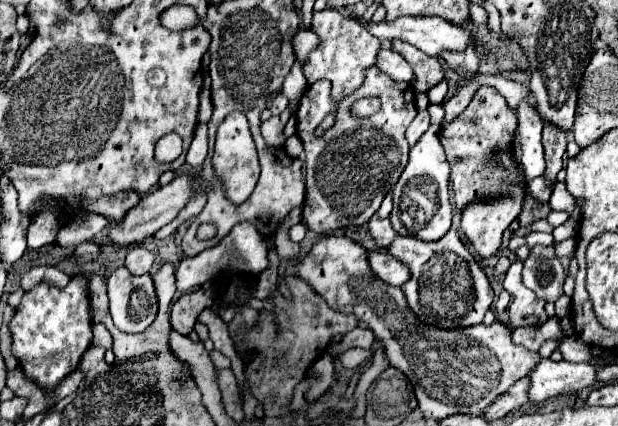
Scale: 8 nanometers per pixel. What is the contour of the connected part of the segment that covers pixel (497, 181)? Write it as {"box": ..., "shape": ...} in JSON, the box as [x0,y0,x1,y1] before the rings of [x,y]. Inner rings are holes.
{"box":[438,86,522,208],"shape":[[[482,86],[474,94],[470,106],[450,124],[440,128],[438,138],[452,166],[450,182],[458,208],[470,204],[470,200],[478,200],[478,196],[492,196],[494,192],[506,192],[512,180],[518,182],[522,178],[516,162],[512,166],[512,156],[496,156],[496,148],[502,150],[512,142],[516,128],[518,128],[518,120],[514,110],[490,86]]]}

